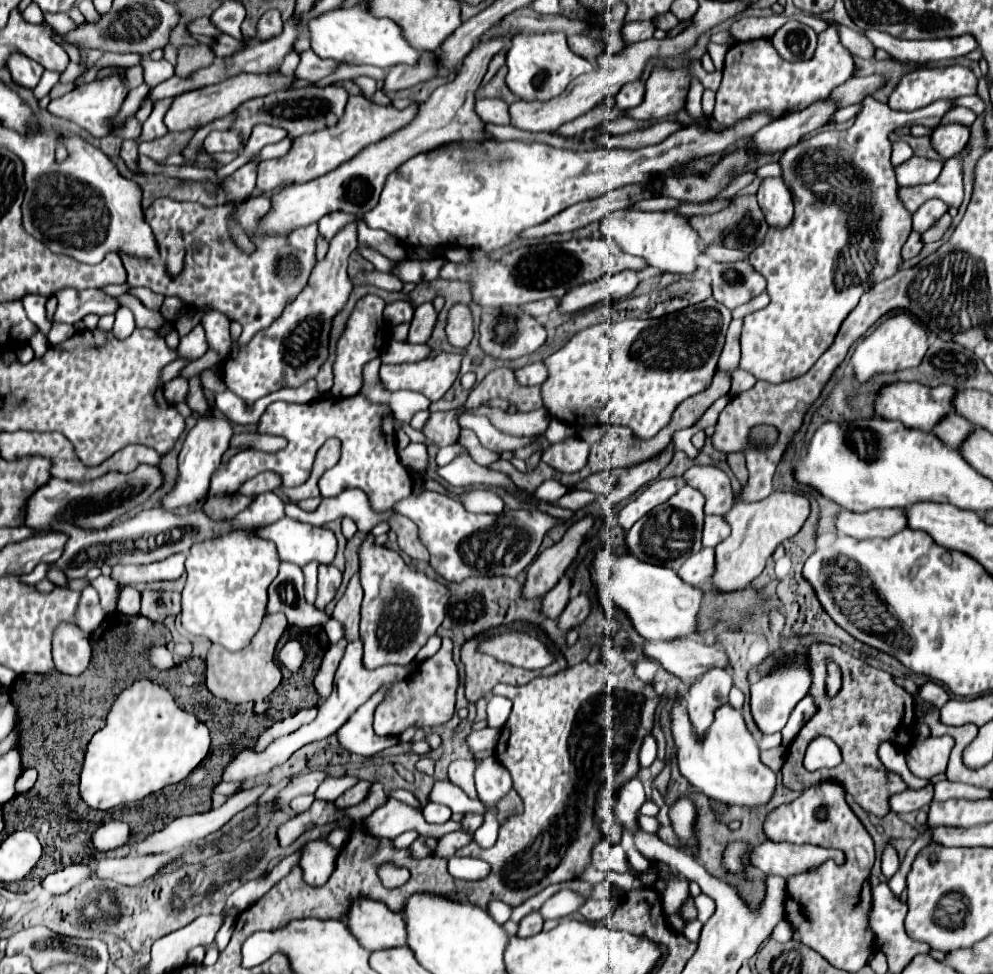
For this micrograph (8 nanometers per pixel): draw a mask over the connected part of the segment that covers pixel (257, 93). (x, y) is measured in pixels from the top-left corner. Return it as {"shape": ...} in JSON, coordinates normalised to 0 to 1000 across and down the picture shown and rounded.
{"shape":[[[276,73],[276,75],[240,75],[240,77],[230,79],[228,83],[220,85],[220,87],[207,87],[203,91],[189,93],[187,98],[177,100],[177,104],[173,106],[173,110],[169,112],[169,116],[165,120],[165,126],[167,126],[169,134],[201,132],[201,130],[213,126],[216,122],[228,120],[232,114],[236,114],[248,102],[256,102],[256,100],[264,100],[264,98],[270,98],[276,93],[292,91],[296,83],[298,83],[298,77],[288,79],[282,73]]]}

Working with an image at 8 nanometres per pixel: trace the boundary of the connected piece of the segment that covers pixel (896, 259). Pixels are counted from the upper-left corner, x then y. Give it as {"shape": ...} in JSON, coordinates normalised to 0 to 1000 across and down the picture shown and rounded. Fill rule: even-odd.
{"shape":[[[872,100],[872,102],[868,104],[868,108],[870,108],[870,110],[868,110],[868,114],[864,116],[864,120],[862,120],[860,128],[858,128],[856,132],[852,132],[852,134],[826,134],[824,139],[820,139],[820,141],[816,141],[816,143],[808,143],[804,149],[792,153],[790,159],[788,159],[788,163],[785,163],[785,169],[788,169],[788,176],[790,176],[788,182],[790,182],[794,194],[798,196],[800,223],[798,223],[798,227],[796,227],[796,231],[792,231],[792,233],[788,233],[788,235],[785,235],[785,233],[773,233],[773,237],[771,237],[767,249],[755,260],[755,270],[759,272],[759,276],[761,276],[763,280],[769,282],[769,286],[771,286],[771,291],[773,291],[773,293],[771,293],[771,299],[773,299],[773,303],[775,303],[773,315],[769,315],[769,317],[765,317],[765,319],[753,323],[753,325],[749,328],[749,338],[747,338],[747,369],[745,369],[745,379],[753,381],[753,383],[759,385],[761,389],[767,389],[767,391],[773,391],[773,393],[790,393],[790,391],[796,391],[796,389],[806,387],[808,383],[812,383],[812,381],[822,373],[822,369],[838,354],[838,350],[840,350],[840,346],[842,346],[842,342],[844,342],[848,330],[850,330],[852,323],[864,313],[864,309],[866,309],[868,301],[872,299],[872,295],[876,295],[876,293],[880,293],[880,291],[884,291],[884,289],[890,289],[890,286],[898,284],[898,282],[906,276],[906,272],[908,272],[908,262],[906,262],[906,258],[908,258],[908,252],[912,249],[912,245],[914,245],[914,241],[916,241],[916,237],[918,237],[918,221],[912,217],[912,213],[910,213],[908,206],[904,204],[904,190],[902,190],[902,184],[900,184],[900,171],[898,171],[898,167],[896,167],[898,149],[896,149],[894,139],[896,139],[900,132],[904,132],[904,130],[918,130],[920,126],[922,126],[922,128],[931,128],[931,130],[937,130],[937,132],[945,130],[947,124],[949,124],[949,120],[951,120],[957,112],[961,112],[961,104],[959,104],[959,102],[957,102],[957,104],[955,104],[955,102],[941,104],[937,110],[924,112],[924,114],[920,114],[920,116],[898,114],[894,108],[890,108],[890,106],[886,106],[886,104],[878,102],[878,100]],[[862,272],[868,272],[868,274],[874,272],[876,276],[872,276],[872,280],[870,280],[870,278],[864,278]],[[848,284],[858,284],[858,291],[852,293],[852,295],[846,293]]]}

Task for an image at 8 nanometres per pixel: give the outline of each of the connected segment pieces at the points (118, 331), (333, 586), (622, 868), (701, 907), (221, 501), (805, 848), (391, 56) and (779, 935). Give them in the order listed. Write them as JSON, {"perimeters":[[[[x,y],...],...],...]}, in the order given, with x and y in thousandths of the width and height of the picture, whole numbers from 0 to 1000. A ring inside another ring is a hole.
{"perimeters":[[[[121,315],[121,317],[117,319],[117,330],[115,330],[113,336],[115,344],[119,348],[126,348],[133,343],[135,336],[137,336],[137,334],[135,334],[135,323],[133,323],[133,319],[131,319],[129,315]]],[[[322,580],[320,582],[320,611],[316,621],[320,625],[326,625],[328,619],[332,619],[342,603],[344,588],[336,580]]],[[[616,868],[614,876],[612,876],[612,892],[618,896],[630,896],[632,894],[632,884],[630,884],[630,876],[624,868]]],[[[707,917],[703,921],[699,921],[699,931],[703,935],[703,946],[707,946],[707,948],[711,948],[711,944],[719,937],[719,925]]],[[[244,508],[211,510],[205,516],[205,525],[216,535],[228,535],[228,533],[234,533],[238,527],[242,527],[244,523],[248,523],[250,518],[252,518],[252,510],[244,510]]],[[[769,863],[753,876],[753,886],[769,896],[788,898],[790,902],[796,898],[804,898],[830,886],[832,882],[840,882],[842,886],[850,886],[850,878],[842,872],[828,872],[822,868],[800,868],[800,866],[779,866]]],[[[340,7],[338,11],[324,13],[310,24],[312,46],[326,61],[338,61],[342,65],[379,67],[391,71],[401,65],[421,65],[421,52],[405,40],[405,30],[393,20],[379,20],[363,7]]],[[[785,946],[785,948],[779,952],[779,956],[777,956],[775,964],[783,966],[783,968],[796,966],[796,952],[794,952],[794,948],[792,948],[792,946]]]]}

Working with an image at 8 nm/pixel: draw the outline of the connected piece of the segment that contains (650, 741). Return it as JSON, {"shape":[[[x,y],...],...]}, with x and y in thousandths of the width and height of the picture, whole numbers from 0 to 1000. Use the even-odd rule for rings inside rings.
{"shape":[[[653,755],[653,757],[649,757],[647,767],[642,771],[642,783],[645,783],[645,787],[655,787],[659,779],[661,779],[661,761],[657,755]]]}

